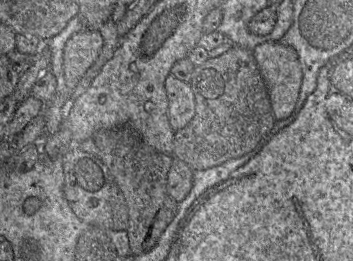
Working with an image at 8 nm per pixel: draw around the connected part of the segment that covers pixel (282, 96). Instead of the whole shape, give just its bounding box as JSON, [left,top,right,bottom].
[253,41,302,120]

